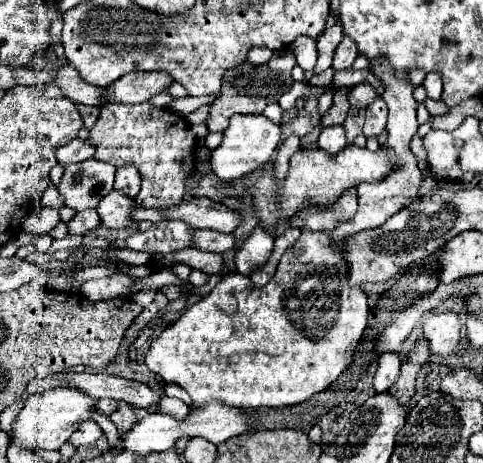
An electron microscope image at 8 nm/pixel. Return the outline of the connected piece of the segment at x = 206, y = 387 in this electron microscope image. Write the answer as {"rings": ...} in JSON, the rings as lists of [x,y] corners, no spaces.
{"rings":[[[384,66],[374,74],[386,86],[382,98],[388,104],[388,142],[384,146],[396,152],[400,160],[398,172],[394,172],[390,180],[358,186],[358,212],[354,218],[340,222],[332,230],[314,232],[310,228],[302,228],[300,238],[284,252],[274,278],[266,286],[258,288],[248,276],[238,272],[224,274],[208,296],[190,306],[174,324],[170,324],[158,338],[152,340],[146,354],[146,366],[150,372],[160,374],[164,382],[180,384],[190,394],[196,408],[210,400],[218,400],[230,408],[284,408],[300,404],[326,390],[352,362],[352,354],[366,328],[370,308],[366,292],[360,286],[350,286],[350,268],[344,260],[346,240],[364,230],[380,228],[392,214],[418,200],[420,182],[420,168],[416,164],[416,156],[410,150],[410,140],[418,130],[416,100],[412,98],[414,86],[408,82],[408,74],[390,76]]]}

